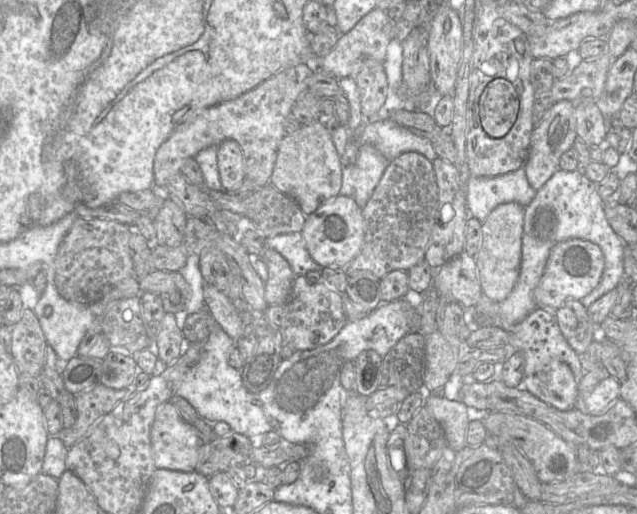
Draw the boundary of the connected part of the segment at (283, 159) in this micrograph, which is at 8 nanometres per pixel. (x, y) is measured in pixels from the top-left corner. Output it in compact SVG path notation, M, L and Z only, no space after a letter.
M322 121L302 125L292 134L286 134L278 147L278 153L270 183L283 194L294 199L302 212L309 216L320 205L339 195L342 171L338 155L330 135Z

